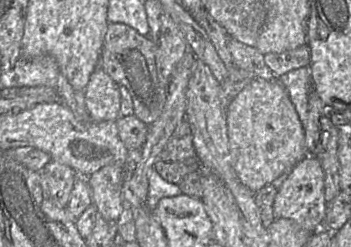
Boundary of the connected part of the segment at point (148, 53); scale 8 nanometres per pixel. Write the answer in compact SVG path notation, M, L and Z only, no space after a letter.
M109 23L103 42L100 66L120 86L125 87L133 102L133 114L146 125L161 114L166 98L166 86L158 76L154 46L147 36L140 35L123 23Z

